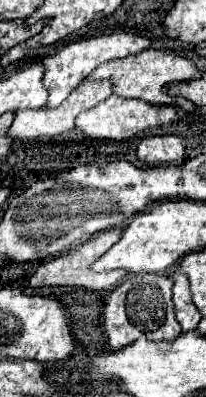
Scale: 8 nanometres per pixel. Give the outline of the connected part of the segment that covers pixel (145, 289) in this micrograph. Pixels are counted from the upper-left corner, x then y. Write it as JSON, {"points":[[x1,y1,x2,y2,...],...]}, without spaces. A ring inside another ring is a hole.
{"points":[[135,274,119,284,105,302,105,330,109,336,109,346,113,350,121,350,139,336,147,336,153,342,175,340,181,334,181,326,175,318,171,288,173,278,163,274]]}

